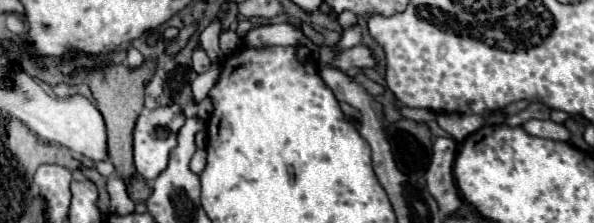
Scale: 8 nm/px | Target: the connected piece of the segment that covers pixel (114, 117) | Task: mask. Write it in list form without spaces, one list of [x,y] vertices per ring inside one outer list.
[[[147,58],[141,68],[131,70],[127,66],[107,66],[103,70],[103,76],[99,78],[99,72],[91,72],[89,74],[89,88],[85,86],[67,86],[67,84],[59,84],[55,86],[55,94],[57,96],[69,96],[69,94],[83,94],[87,98],[93,98],[97,102],[97,108],[101,110],[101,116],[105,118],[105,126],[107,126],[107,154],[109,160],[115,166],[117,178],[121,178],[123,182],[129,182],[131,176],[135,174],[135,166],[133,166],[133,128],[135,128],[135,120],[143,110],[143,90],[145,84],[149,82],[149,78],[153,76],[155,70],[155,60]]]

